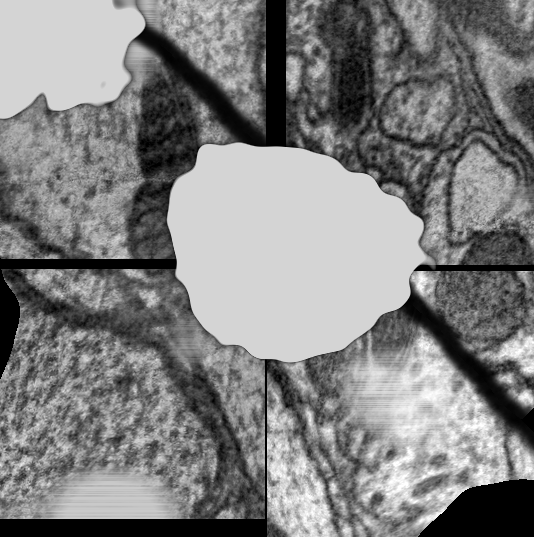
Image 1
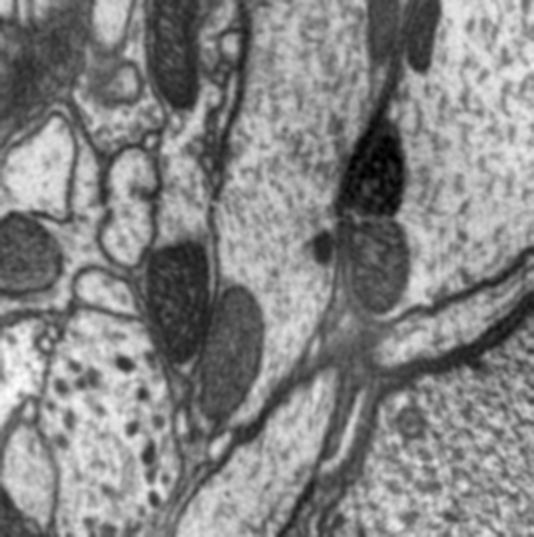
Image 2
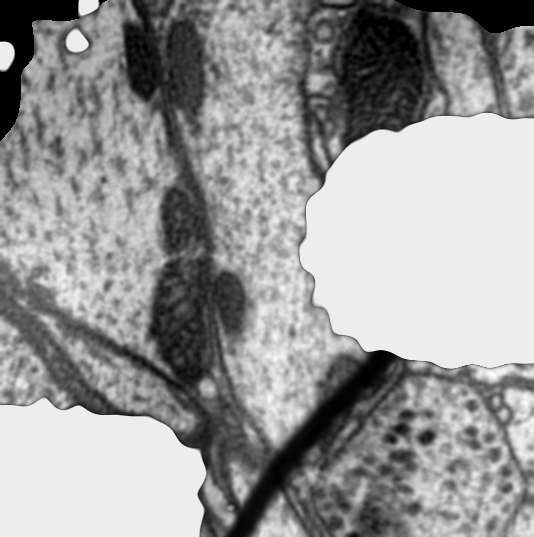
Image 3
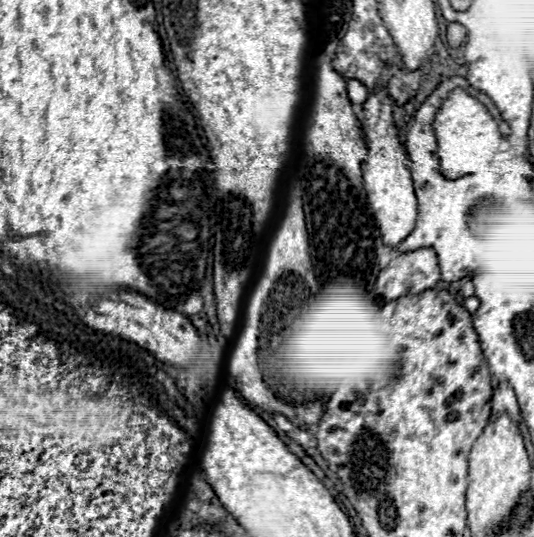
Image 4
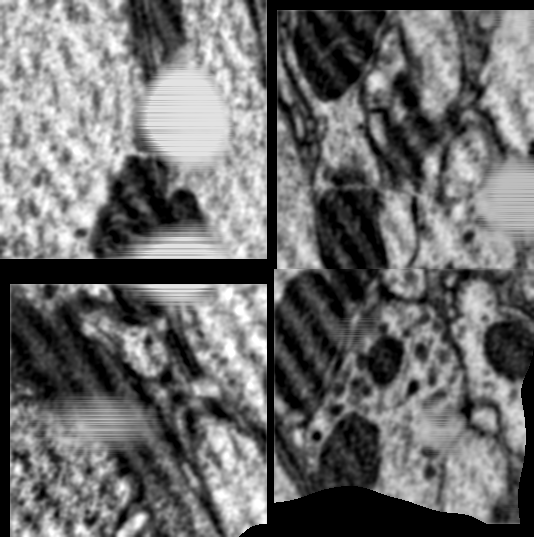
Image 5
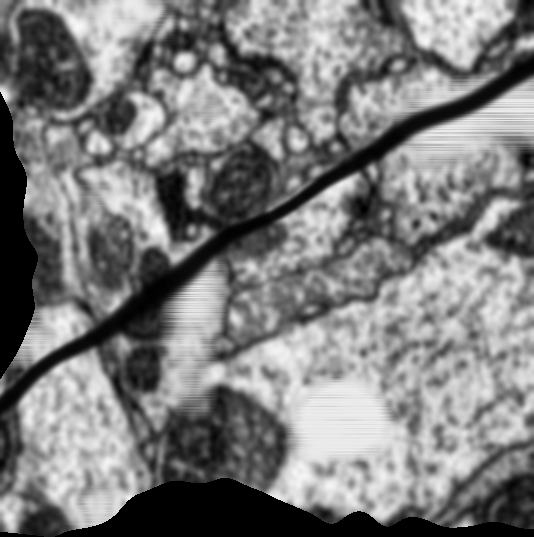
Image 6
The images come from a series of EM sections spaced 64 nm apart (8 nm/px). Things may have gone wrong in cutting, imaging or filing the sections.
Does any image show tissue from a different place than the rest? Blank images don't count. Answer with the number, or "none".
6

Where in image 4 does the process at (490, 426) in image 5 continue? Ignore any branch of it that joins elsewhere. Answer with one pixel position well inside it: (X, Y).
(503, 398)

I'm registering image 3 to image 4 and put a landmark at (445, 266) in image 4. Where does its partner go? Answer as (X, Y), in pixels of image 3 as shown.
(471, 369)

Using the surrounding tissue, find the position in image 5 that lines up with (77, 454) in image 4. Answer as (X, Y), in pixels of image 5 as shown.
(21, 445)

